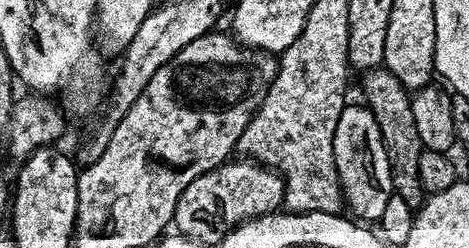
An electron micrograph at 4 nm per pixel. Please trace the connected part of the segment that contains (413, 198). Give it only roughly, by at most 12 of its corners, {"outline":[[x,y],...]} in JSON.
{"outline":[[385,67],[364,72],[394,196],[418,210],[425,150],[412,94]]}

